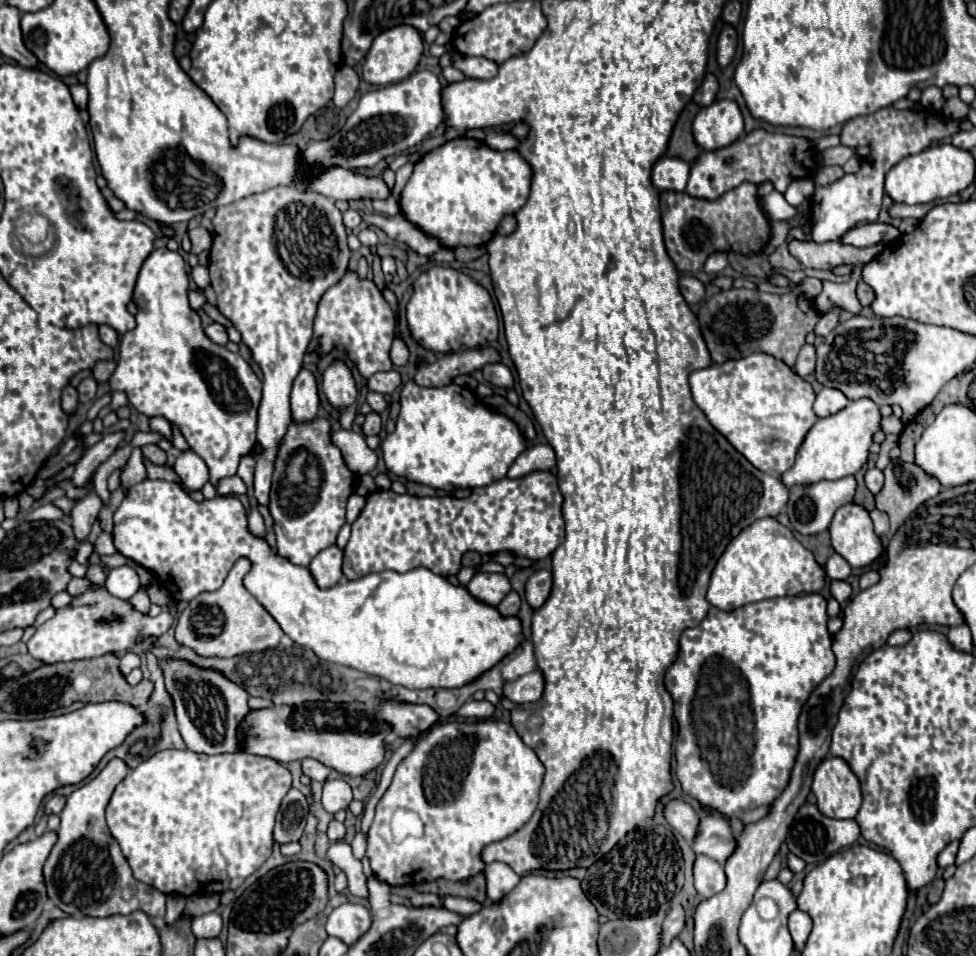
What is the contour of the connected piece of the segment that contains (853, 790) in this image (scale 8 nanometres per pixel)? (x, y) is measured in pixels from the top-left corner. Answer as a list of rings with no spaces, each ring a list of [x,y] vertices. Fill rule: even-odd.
[[[841,757],[823,759],[813,773],[813,795],[823,815],[853,819],[862,803],[859,779]]]

